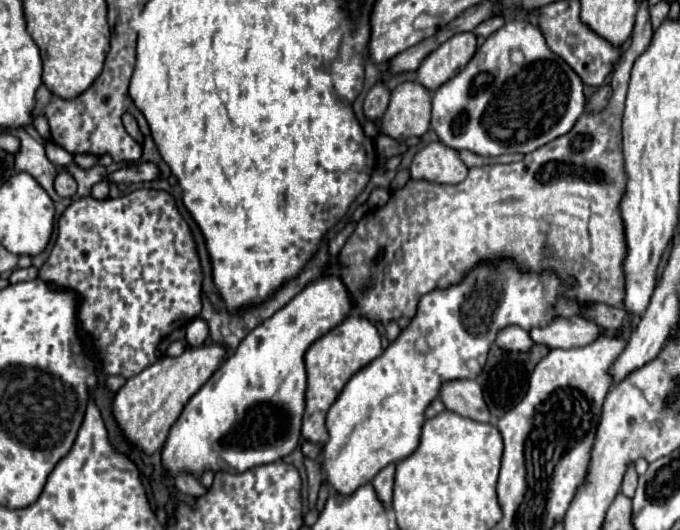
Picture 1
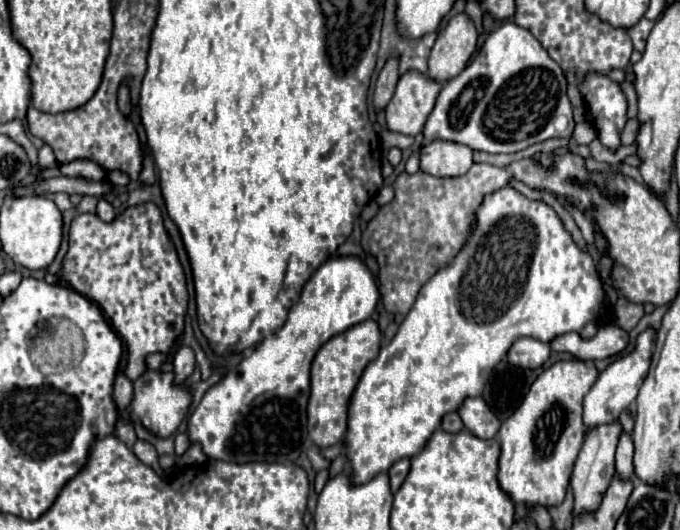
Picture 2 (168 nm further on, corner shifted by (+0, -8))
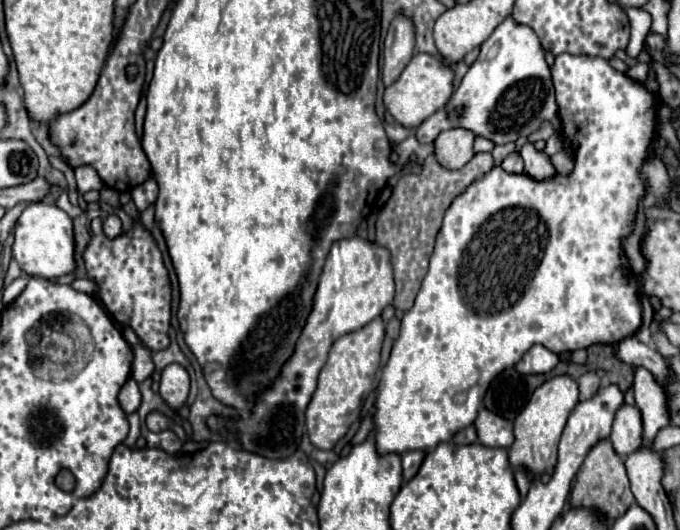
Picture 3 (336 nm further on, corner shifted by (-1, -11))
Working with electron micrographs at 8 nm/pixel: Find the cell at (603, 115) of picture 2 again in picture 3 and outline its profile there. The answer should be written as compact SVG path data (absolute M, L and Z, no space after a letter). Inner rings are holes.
M563 53L555 57L555 65L551 67L553 83L555 83L555 95L557 95L557 105L559 113L563 119L563 139L565 143L573 149L575 153L575 169L569 177L557 175L553 181L533 181L527 175L513 175L505 173L501 167L493 167L483 179L473 181L467 191L451 203L451 207L445 213L443 227L437 235L435 251L429 263L429 273L423 279L423 285L415 297L415 305L405 313L401 319L401 333L393 343L389 361L381 369L381 379L377 383L377 399L375 399L375 413L373 413L373 423L375 423L375 445L379 455L387 453L405 453L405 451L427 451L437 447L443 441L449 441L459 429L471 425L477 417L477 409L485 397L485 391L489 383L507 367L513 367L523 353L533 347L535 343L541 343L553 353L563 353L563 351L575 351L589 347L593 343L617 343L619 339L633 335L639 325L641 325L641 307L639 307L639 285L635 277L629 277L621 271L621 267L631 267L629 259L623 255L621 249L621 237L629 233L633 213L637 209L637 203L643 197L643 183L637 175L639 165L645 161L649 153L649 145L655 133L655 97L645 89L645 85L629 79L625 73L615 71L605 59L601 57L587 57L587 55L569 55Z

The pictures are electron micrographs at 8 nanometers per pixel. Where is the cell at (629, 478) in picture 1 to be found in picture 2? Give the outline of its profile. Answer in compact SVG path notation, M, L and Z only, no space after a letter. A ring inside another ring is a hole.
M622 430L622 432L620 432L620 438L618 438L618 448L616 448L616 472L618 472L620 476L626 476L626 480L634 476L632 456L634 456L632 436Z

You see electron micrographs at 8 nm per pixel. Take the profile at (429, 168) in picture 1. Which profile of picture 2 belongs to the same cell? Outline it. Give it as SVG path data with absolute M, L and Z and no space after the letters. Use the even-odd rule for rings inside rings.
M434 140L422 148L420 168L432 176L462 176L472 166L472 150L458 142Z

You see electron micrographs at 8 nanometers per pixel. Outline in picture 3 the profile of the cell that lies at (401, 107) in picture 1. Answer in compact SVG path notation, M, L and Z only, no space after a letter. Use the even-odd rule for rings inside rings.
M419 53L405 67L401 77L385 89L385 107L405 129L417 129L427 117L441 109L453 93L453 67L447 65L441 57L431 57Z

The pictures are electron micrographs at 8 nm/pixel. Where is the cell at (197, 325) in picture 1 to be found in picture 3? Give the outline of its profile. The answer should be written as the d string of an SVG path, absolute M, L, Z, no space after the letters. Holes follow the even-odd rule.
M171 363L161 373L161 397L171 405L179 407L187 401L189 395L189 373L179 363Z

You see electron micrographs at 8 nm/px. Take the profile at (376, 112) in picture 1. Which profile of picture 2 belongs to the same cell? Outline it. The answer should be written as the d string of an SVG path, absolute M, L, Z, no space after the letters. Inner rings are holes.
M390 56L384 64L384 68L378 74L376 80L376 90L374 90L374 106L380 112L382 108L386 108L386 104L390 102L390 98L394 96L400 72L398 72L398 56Z

